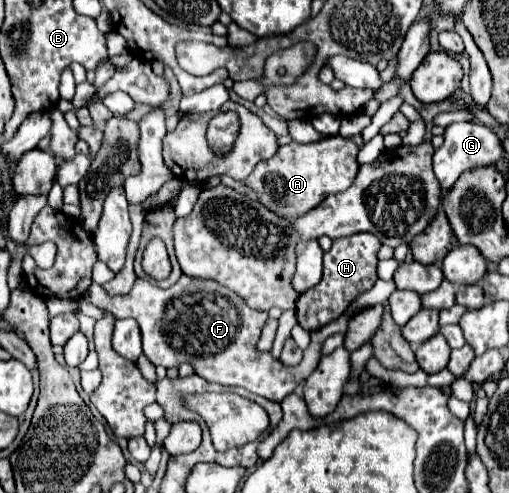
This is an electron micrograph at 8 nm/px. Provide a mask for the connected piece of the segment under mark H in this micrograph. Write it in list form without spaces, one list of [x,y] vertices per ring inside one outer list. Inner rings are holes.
[[[367,232],[333,240],[331,250],[323,256],[321,282],[297,298],[297,308],[295,308],[297,320],[305,330],[309,332],[319,330],[321,326],[339,318],[347,310],[347,306],[357,298],[357,294],[369,290],[375,284],[379,246],[381,242],[375,238],[375,234],[367,234]]]

